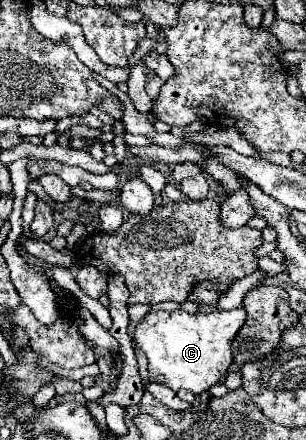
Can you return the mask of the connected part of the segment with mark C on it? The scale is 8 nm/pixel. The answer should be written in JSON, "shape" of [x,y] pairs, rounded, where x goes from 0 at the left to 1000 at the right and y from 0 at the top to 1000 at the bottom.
{"shape":[[[771,698],[752,707],[693,707],[680,716],[667,711],[608,711],[608,707],[497,707],[471,720],[471,730],[444,743],[438,770],[444,780],[464,789],[464,798],[484,811],[484,848],[490,848],[490,866],[503,861],[529,861],[562,889],[582,884],[608,884],[627,889],[634,898],[680,889],[693,875],[706,875],[719,866],[719,857],[745,852],[758,820],[758,775],[771,766],[771,757],[784,752],[784,743],[804,730],[804,702],[797,698]]]}

